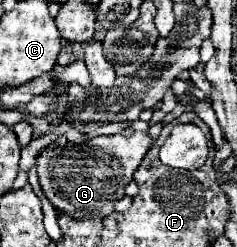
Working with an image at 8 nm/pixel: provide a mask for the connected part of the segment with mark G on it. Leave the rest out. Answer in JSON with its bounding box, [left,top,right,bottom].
[36,128,152,220]

